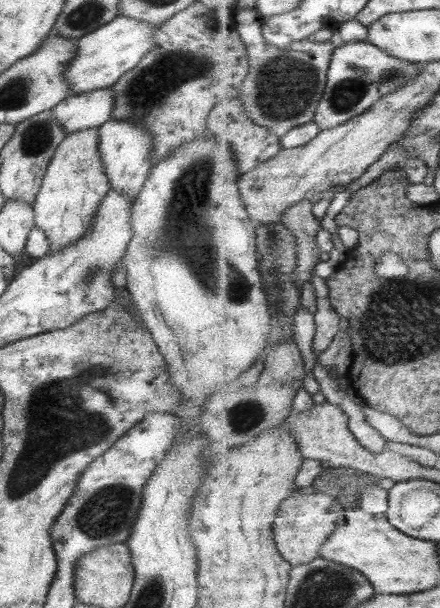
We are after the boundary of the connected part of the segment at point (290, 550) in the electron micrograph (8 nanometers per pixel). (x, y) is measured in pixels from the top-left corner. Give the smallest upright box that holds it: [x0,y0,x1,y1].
[275,493,345,565]

